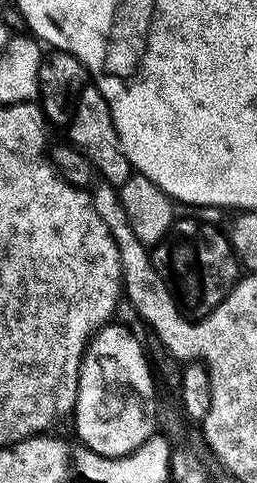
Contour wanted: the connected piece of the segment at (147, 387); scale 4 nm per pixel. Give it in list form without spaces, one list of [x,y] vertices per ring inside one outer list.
[[[118,323],[104,326],[88,342],[79,368],[78,396],[72,413],[83,447],[107,458],[132,454],[157,429],[158,398],[153,369],[151,372],[137,336]]]

